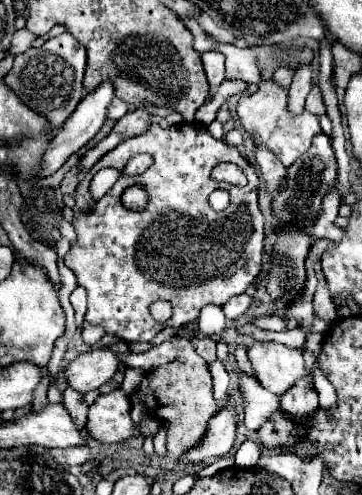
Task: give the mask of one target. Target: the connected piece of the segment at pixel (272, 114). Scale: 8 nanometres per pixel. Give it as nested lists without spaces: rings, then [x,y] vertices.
[[[263,80],[255,94],[241,96],[237,106],[237,116],[243,124],[243,128],[259,142],[265,144],[275,152],[275,156],[283,162],[285,168],[289,168],[295,158],[305,154],[311,146],[311,138],[321,132],[319,118],[311,112],[303,112],[301,116],[291,116],[287,110],[287,90],[277,86],[273,80]]]

